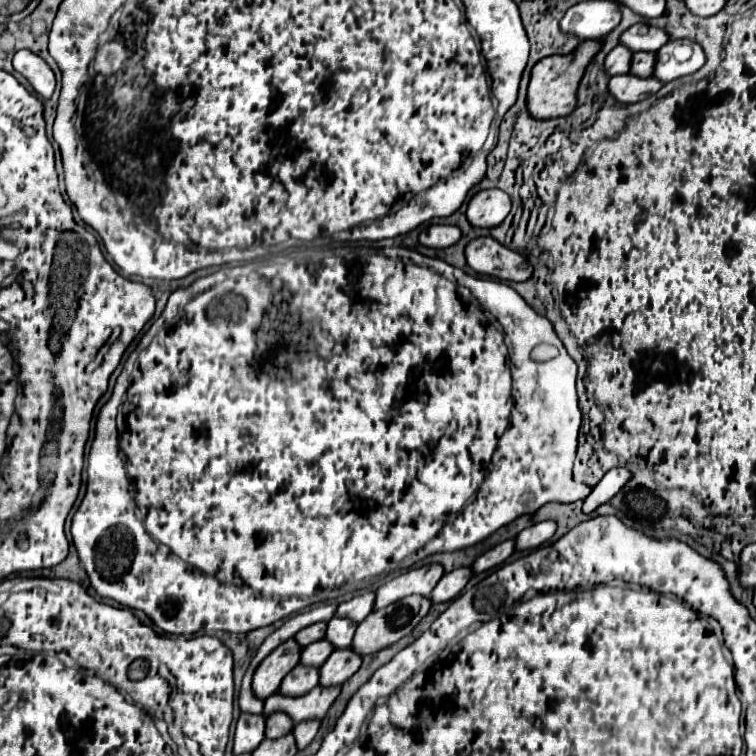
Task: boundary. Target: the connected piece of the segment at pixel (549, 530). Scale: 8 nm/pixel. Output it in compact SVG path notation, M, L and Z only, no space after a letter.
M547 520L547 522L537 522L529 528L525 528L523 532L519 532L517 540L517 550L529 550L529 548L539 548L541 544L545 544L547 540L553 538L557 530L557 522Z

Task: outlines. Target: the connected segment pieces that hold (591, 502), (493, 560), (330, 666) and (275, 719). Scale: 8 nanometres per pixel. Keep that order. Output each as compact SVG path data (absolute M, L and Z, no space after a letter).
M613 468L609 470L603 480L593 488L593 492L585 498L585 504L583 504L583 512L585 514L591 514L593 510L597 510L599 506L611 502L613 496L617 496L625 486L627 482L633 478L633 474L627 470L627 468Z
M505 540L501 544L493 546L491 550L487 550L483 556L479 556L477 562L473 564L473 570L485 572L485 570L491 570L495 566L501 566L513 552L515 552L515 540Z
M351 648L335 650L321 666L321 684L341 686L359 670L359 666L361 666L361 654L351 652Z
M273 712L267 718L267 732L265 732L267 738L279 738L279 736L287 734L289 730L293 730L293 720L287 714Z

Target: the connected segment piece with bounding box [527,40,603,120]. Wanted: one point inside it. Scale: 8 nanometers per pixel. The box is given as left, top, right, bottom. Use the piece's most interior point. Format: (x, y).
(554, 80)

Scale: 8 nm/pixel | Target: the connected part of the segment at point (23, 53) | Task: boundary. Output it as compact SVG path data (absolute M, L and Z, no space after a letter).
M19 50L13 58L13 68L31 82L37 94L51 98L55 90L55 74L41 56L33 54L31 50Z

